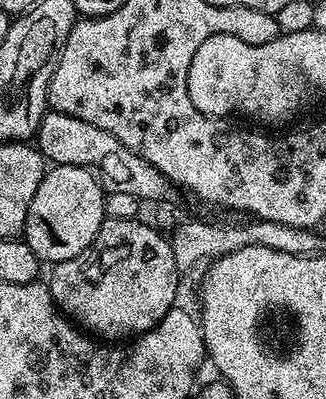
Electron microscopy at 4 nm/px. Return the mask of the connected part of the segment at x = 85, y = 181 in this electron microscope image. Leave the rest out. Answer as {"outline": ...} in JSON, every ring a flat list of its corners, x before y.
{"outline":[[53,165,47,171,46,177,36,186,36,195,28,206,28,218,26,219,26,230,24,239,28,246,38,255,39,261,50,260,51,265,59,264,65,260,76,258,96,238,103,220,107,219,106,199,107,193,98,182,97,176,89,168,80,166]]}

